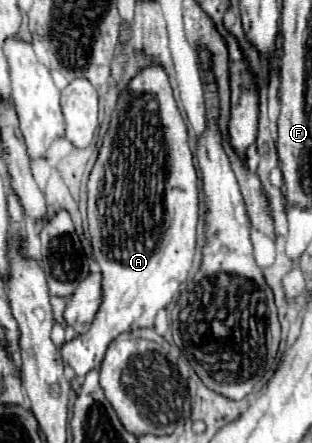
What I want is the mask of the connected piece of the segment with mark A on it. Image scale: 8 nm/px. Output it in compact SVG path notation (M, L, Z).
M152 62L152 66L142 68L120 92L110 118L110 128L102 140L98 160L88 178L88 230L94 258L102 268L104 300L90 330L74 336L74 340L68 340L58 348L62 362L68 364L76 376L86 376L90 370L100 368L104 352L116 336L154 326L156 312L172 302L192 268L196 222L198 178L188 146L186 124L176 106L166 70Z

